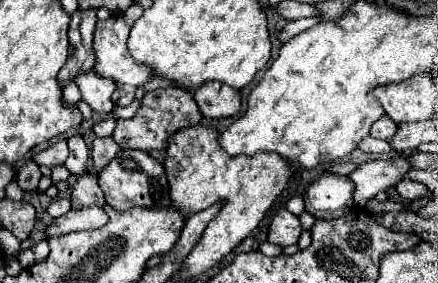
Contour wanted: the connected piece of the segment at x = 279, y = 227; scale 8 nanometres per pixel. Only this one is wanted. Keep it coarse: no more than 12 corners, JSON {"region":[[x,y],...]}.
{"region":[[280,208],[272,218],[268,242],[284,248],[296,244],[298,216]]}

